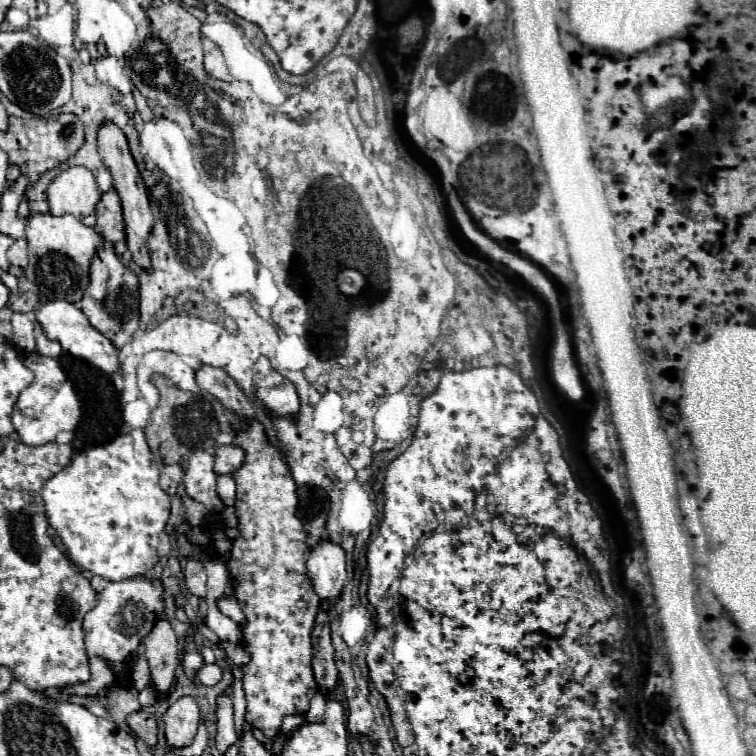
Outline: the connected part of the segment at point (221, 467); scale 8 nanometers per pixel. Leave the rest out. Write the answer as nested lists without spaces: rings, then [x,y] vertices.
[[[223,445],[215,451],[215,473],[217,475],[231,475],[243,465],[245,453],[235,445]]]

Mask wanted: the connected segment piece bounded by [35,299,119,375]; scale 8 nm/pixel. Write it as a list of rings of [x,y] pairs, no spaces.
[[[63,299],[45,301],[43,305],[39,305],[39,309],[35,309],[35,317],[37,317],[39,325],[43,327],[43,333],[47,335],[47,339],[61,343],[61,347],[67,353],[71,353],[73,357],[85,359],[85,361],[89,361],[91,365],[95,365],[97,369],[101,369],[101,371],[105,371],[109,375],[119,369],[115,345],[103,333],[99,333],[95,327],[91,327],[89,319],[73,303],[63,301]]]

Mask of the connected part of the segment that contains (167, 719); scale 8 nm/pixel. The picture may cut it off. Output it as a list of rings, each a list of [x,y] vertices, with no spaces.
[[[179,697],[163,715],[165,739],[171,747],[189,747],[199,727],[199,707],[193,697]]]

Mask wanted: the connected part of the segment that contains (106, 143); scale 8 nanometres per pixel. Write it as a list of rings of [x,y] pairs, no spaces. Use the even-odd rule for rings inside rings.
[[[105,123],[99,129],[99,137],[97,137],[97,145],[99,145],[99,157],[103,159],[105,167],[111,171],[113,183],[115,183],[115,191],[121,199],[121,207],[123,207],[123,219],[125,219],[125,235],[127,235],[127,247],[133,255],[133,261],[143,267],[145,271],[151,269],[151,261],[149,261],[149,249],[147,249],[147,237],[153,231],[153,213],[149,207],[149,197],[147,197],[147,189],[143,185],[143,179],[139,175],[139,169],[129,153],[127,147],[127,139],[123,135],[123,131],[119,127],[115,127],[113,123]]]

